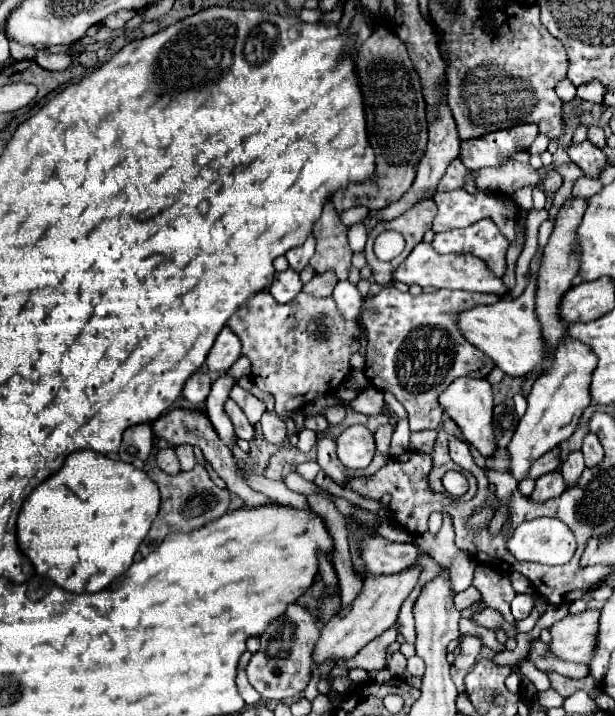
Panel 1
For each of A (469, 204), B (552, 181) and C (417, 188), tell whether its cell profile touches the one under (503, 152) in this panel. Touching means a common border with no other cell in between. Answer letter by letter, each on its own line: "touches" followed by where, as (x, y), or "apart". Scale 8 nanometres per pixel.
A: apart
B: apart
C: touches (459, 148)

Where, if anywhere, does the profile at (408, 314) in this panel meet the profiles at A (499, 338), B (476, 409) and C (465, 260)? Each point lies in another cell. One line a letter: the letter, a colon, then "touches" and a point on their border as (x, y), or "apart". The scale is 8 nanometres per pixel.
A: touches (464, 335)
B: touches (451, 382)
C: touches (469, 291)

